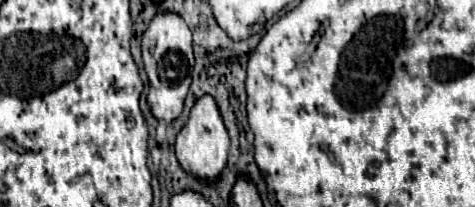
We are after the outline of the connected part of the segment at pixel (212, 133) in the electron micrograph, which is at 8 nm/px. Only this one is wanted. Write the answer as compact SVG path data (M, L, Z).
M211 96L199 98L195 102L195 106L191 108L187 124L177 134L175 154L177 154L177 160L179 160L181 168L201 182L215 184L217 178L221 176L221 172L227 164L227 156L229 156L229 134L227 134L227 128L223 124L223 120L221 120L219 108L217 108L217 104Z

